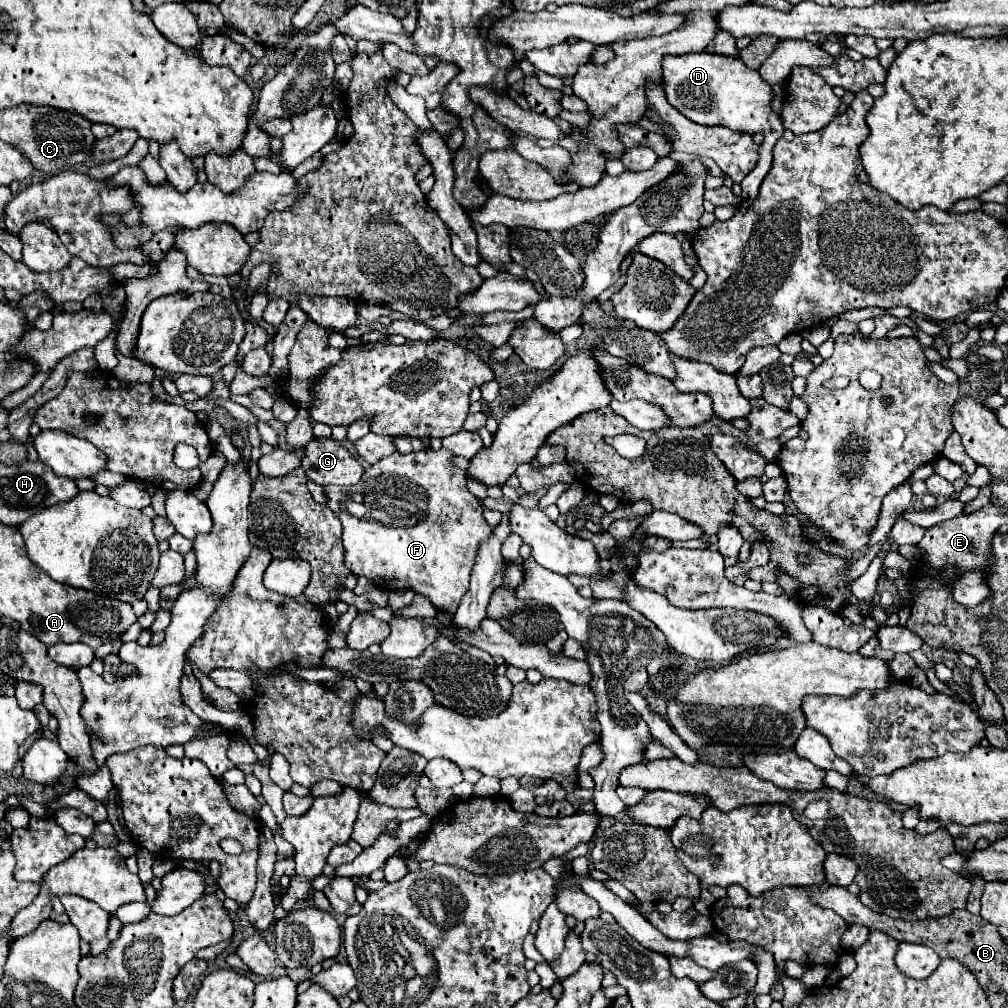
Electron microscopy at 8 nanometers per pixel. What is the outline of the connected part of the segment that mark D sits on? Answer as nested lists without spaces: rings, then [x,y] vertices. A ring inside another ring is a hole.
[[[682,54],[682,56],[664,56],[662,60],[662,70],[664,70],[664,92],[668,102],[686,118],[690,118],[696,124],[704,126],[726,126],[730,130],[738,132],[748,132],[764,134],[762,142],[762,154],[756,164],[756,176],[746,176],[742,180],[742,200],[754,198],[760,190],[760,184],[764,176],[768,174],[772,166],[772,148],[778,138],[782,138],[784,126],[780,122],[780,116],[776,116],[770,110],[772,102],[772,88],[762,80],[762,76],[756,70],[746,68],[740,58],[732,56],[722,56],[722,54]]]

